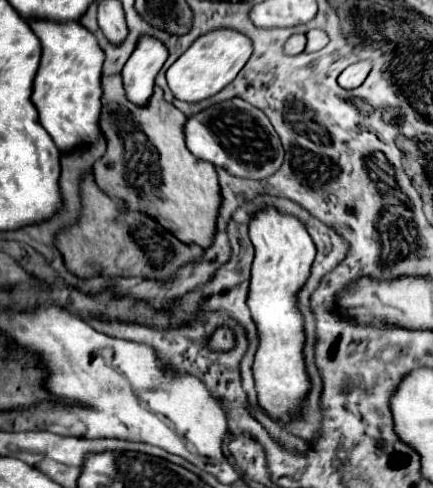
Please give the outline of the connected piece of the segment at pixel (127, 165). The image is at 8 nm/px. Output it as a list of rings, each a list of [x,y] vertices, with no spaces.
[[[102,74],[102,116],[98,120],[104,140],[106,140],[106,152],[100,160],[94,162],[94,176],[98,186],[110,194],[116,196],[126,204],[126,208],[138,208],[140,212],[146,212],[154,216],[158,224],[162,224],[168,232],[172,232],[182,242],[194,242],[202,248],[208,248],[216,230],[216,216],[220,206],[220,186],[216,168],[210,162],[198,160],[186,150],[182,126],[186,122],[186,116],[170,102],[164,100],[164,94],[158,86],[154,86],[154,96],[150,98],[150,104],[138,106],[132,104],[126,98],[120,74],[114,74],[114,88],[110,88],[110,76]]]

